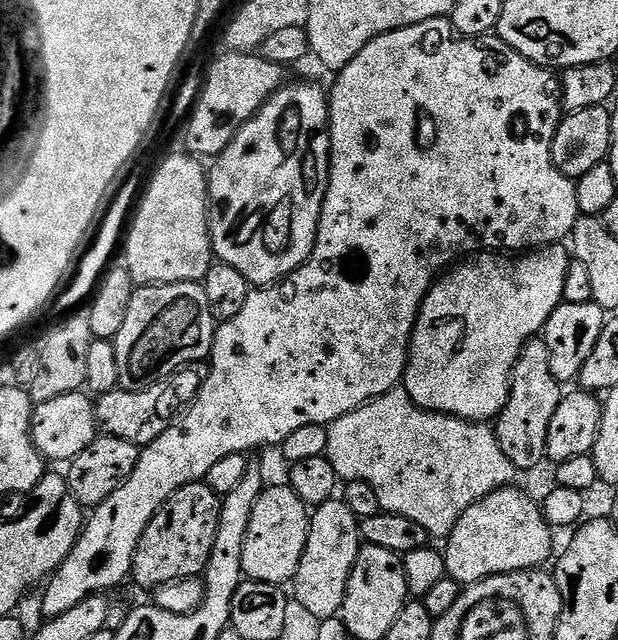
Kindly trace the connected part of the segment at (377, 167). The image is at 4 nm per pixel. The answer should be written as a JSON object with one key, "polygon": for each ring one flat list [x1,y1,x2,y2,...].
{"polygon":[[448,17,433,18,430,22,392,30,371,40,367,48,363,48,363,52,359,52,359,56,355,56,355,60,351,60,351,64,347,64,334,77,337,79,333,82,333,94,331,92,328,95,329,184,326,188,325,203,322,204,321,222,318,224,313,255,295,273,290,274,283,284,250,293,243,308,239,308,239,316,216,327,211,355,213,367,210,368,209,375,204,375,201,391,179,424,174,425,166,434,160,434,150,446,140,451,135,472,131,472,129,479,103,504,97,506,90,513,93,514,90,518,88,515,67,560,63,560,63,564,51,575,44,587,46,590,41,598,41,610,46,619,58,618,63,612,71,612,71,608,81,602,104,595,109,592,105,590,113,590,124,578,128,579,133,572,133,557,139,540,161,505,179,488,205,479,207,472,211,472,211,468,215,468,215,464,219,464,224,458,233,455,245,456,248,455,248,450,261,450,264,446,284,447,288,438,303,428,328,427,361,406,367,406,385,394,394,393,402,381,405,361,409,359,409,342,413,338,413,326,417,323,421,304,438,281,439,275,448,271,458,260,466,256,480,255,477,254,480,250,510,250,513,253,510,255,513,256,522,252,541,252,546,248,556,247,564,238,566,241,572,235,579,221,577,187,555,169,551,156,551,144,555,140,557,125,563,117,558,79,554,71,527,61,523,55,516,54,513,50,488,50,481,45,485,44,455,36]]}

